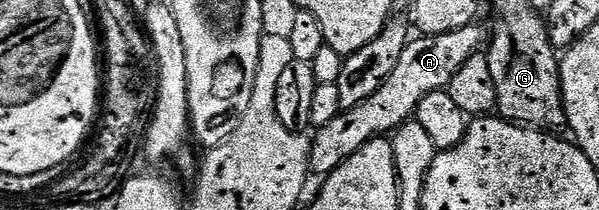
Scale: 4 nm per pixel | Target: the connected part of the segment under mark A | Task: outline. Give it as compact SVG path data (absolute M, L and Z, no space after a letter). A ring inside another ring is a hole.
M470 24L441 35L421 34L412 37L399 57L395 70L370 98L356 108L340 111L337 118L333 118L325 126L314 129L310 137L310 171L314 175L316 172L319 178L326 178L346 156L352 156L362 144L372 138L392 133L406 123L416 113L416 108L425 95L446 89L461 66L484 47L485 32L483 36L482 30L476 26Z

